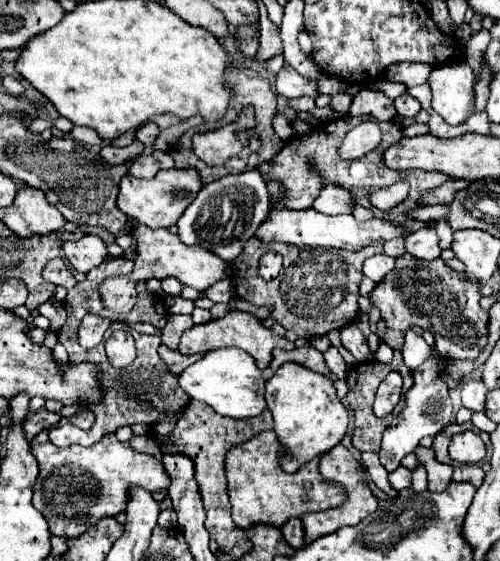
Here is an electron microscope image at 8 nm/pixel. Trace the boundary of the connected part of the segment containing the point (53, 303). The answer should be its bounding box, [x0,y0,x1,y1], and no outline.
[38,298,66,332]

